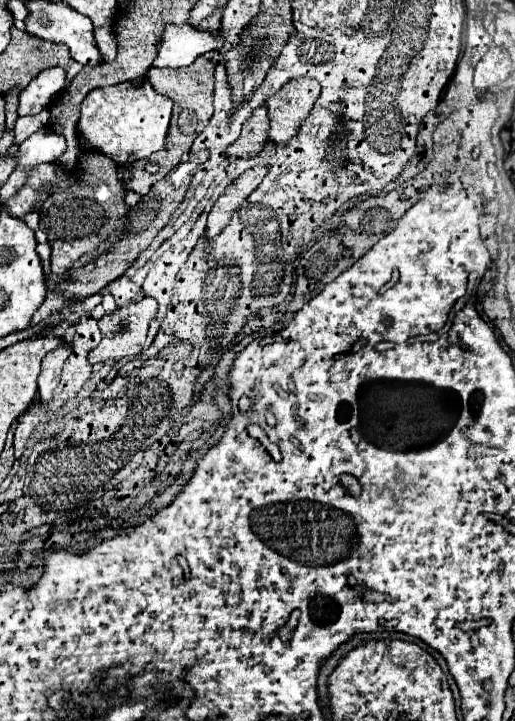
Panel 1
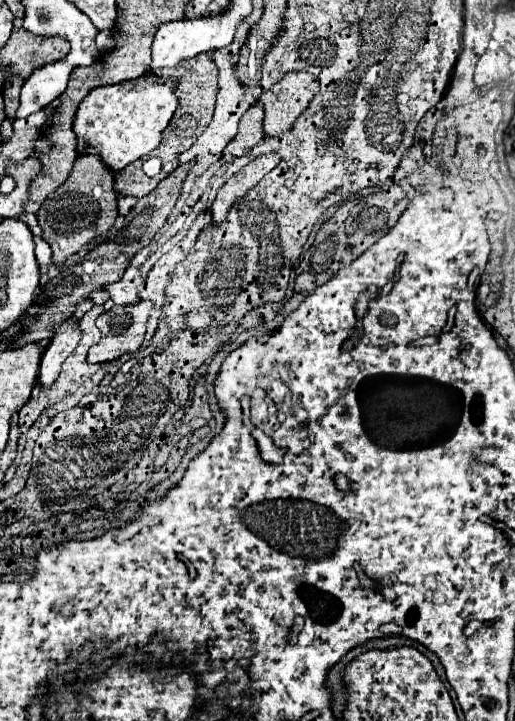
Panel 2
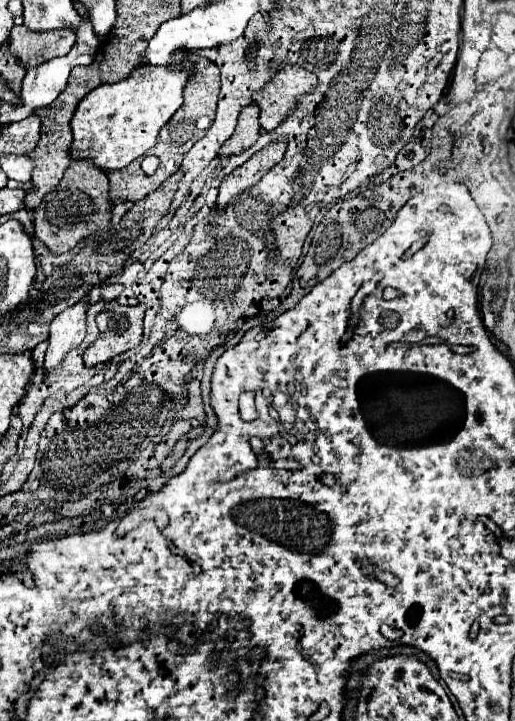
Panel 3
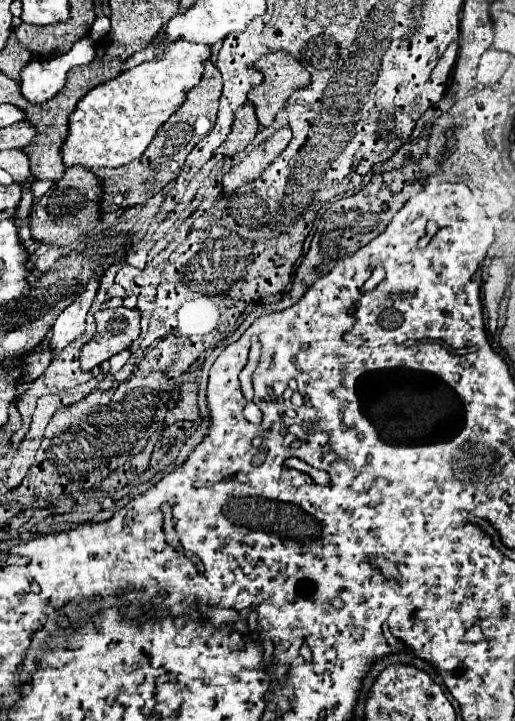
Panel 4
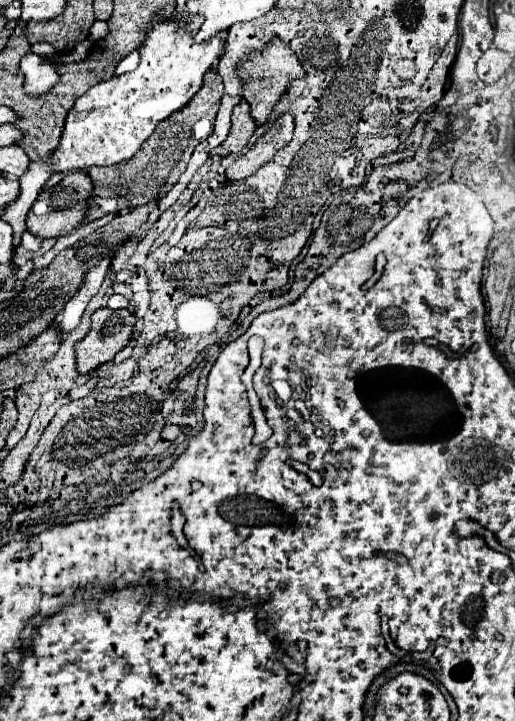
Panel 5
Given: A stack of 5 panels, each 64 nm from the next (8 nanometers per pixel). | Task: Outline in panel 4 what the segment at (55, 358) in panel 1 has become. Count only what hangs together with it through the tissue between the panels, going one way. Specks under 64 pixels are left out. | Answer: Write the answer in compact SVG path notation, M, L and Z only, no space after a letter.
M98 276L88 282L88 288L74 300L54 322L50 336L50 350L56 358L70 342L78 340L86 330L86 314L98 290Z

